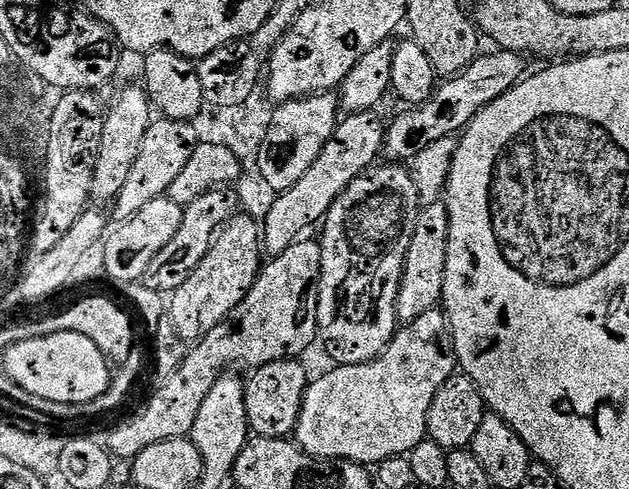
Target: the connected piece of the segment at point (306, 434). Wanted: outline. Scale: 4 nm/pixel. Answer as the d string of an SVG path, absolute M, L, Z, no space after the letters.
M440 307L428 310L397 328L386 351L373 361L361 365L336 365L317 381L315 378L304 390L294 440L312 457L320 457L323 461L357 461L365 467L376 467L391 457L403 457L428 437L430 403L434 403L438 387L454 376L457 369L456 348L452 342L452 325L448 322L448 315Z

